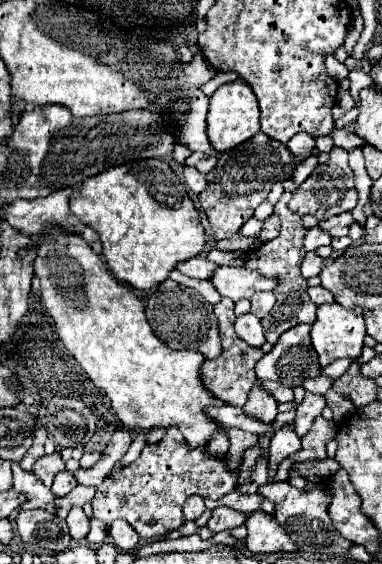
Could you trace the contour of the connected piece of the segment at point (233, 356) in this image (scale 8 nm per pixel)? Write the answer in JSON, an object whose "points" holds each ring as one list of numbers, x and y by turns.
{"points":[[222,298,216,306,214,306,214,314,218,318,218,324,220,324,220,338,222,338,222,348,224,352,214,358,214,360,206,360,204,366,202,366,202,382,204,386,220,400,224,400,226,404,230,406,244,406,246,400,248,400,248,392,252,390,254,382,256,382,256,374,254,374,254,366,256,362,262,358,262,350,260,348,252,348,252,346,246,346,244,340,240,340,234,332,234,320,236,320,236,314,234,314,234,302,232,300,226,300]]}

